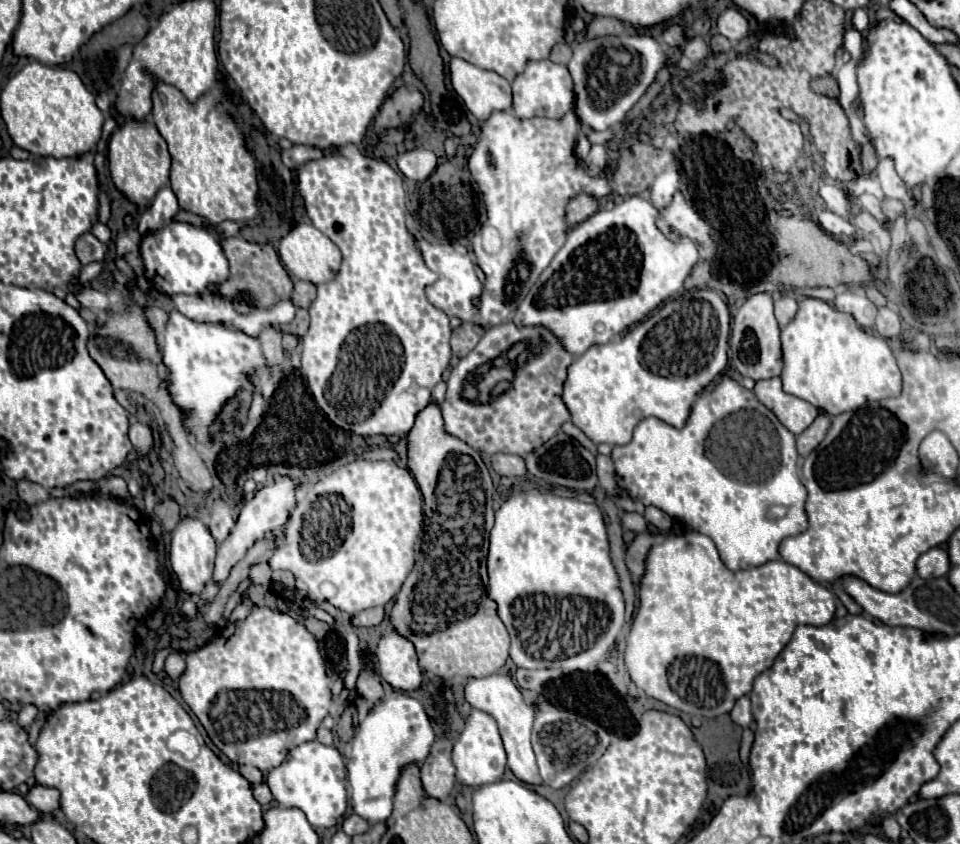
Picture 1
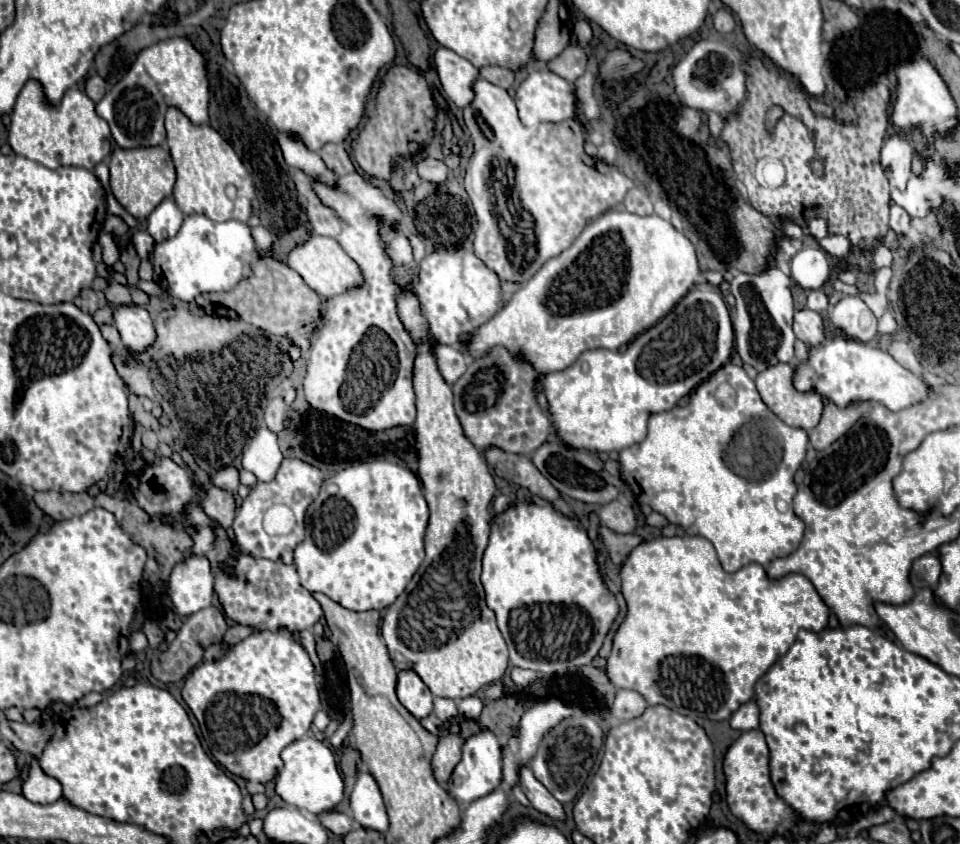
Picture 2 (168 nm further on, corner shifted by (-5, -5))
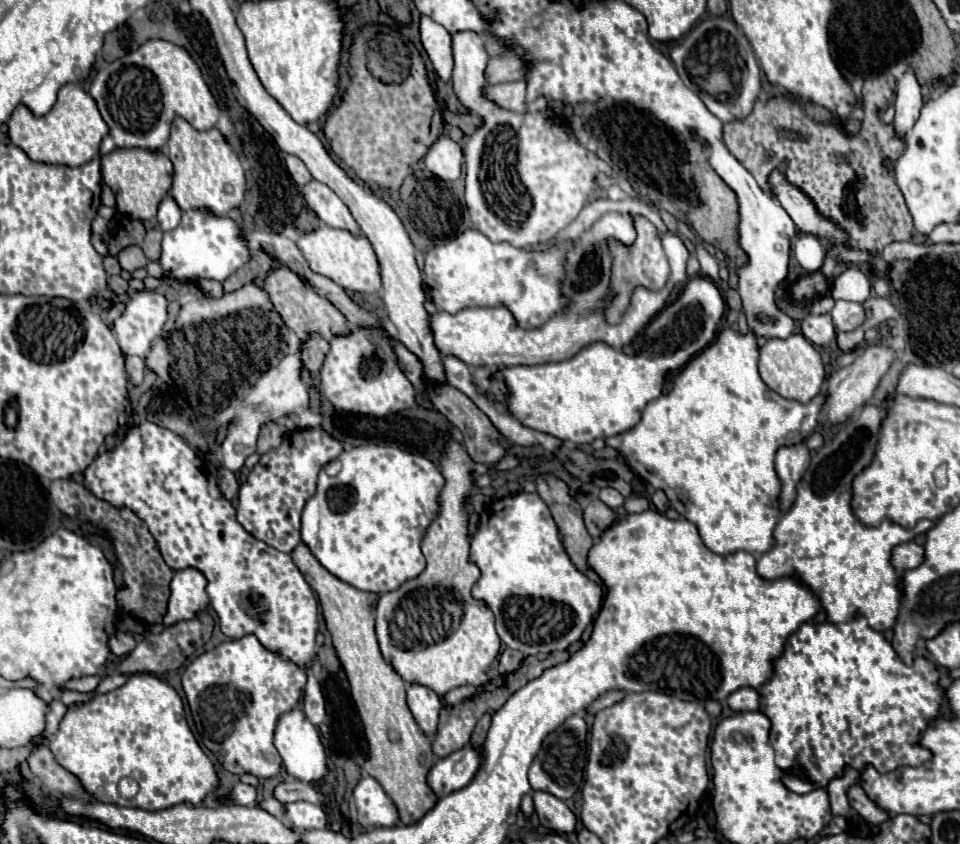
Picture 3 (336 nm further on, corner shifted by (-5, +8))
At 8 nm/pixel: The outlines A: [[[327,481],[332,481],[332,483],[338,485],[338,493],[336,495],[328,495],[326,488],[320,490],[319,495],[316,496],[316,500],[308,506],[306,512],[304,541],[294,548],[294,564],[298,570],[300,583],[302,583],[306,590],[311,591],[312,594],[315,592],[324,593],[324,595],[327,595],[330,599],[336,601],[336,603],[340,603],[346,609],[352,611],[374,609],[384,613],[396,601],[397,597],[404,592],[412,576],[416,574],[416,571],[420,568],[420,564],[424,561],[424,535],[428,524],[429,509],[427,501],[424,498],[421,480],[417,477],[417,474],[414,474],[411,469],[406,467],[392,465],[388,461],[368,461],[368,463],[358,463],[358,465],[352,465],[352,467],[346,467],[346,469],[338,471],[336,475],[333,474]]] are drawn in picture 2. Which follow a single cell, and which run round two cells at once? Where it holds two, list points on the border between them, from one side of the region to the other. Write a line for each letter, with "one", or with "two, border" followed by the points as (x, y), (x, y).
A: one

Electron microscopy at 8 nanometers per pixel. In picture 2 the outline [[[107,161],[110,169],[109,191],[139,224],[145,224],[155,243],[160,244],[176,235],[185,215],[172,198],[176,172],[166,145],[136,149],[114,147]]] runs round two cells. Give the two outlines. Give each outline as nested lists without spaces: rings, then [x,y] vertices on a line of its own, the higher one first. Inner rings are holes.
[[[166,145],[136,149],[114,147],[107,161],[110,169],[109,191],[139,224],[147,222],[150,213],[163,199],[173,196],[176,172]]]
[[[173,198],[163,199],[150,213],[145,229],[153,237],[156,244],[176,235],[184,221],[184,214],[178,209]]]

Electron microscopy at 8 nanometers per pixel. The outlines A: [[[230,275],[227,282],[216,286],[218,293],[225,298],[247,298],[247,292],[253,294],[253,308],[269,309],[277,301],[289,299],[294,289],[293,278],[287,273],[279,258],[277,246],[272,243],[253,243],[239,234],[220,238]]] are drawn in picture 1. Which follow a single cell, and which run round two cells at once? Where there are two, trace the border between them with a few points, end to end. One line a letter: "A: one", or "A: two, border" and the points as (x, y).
A: one

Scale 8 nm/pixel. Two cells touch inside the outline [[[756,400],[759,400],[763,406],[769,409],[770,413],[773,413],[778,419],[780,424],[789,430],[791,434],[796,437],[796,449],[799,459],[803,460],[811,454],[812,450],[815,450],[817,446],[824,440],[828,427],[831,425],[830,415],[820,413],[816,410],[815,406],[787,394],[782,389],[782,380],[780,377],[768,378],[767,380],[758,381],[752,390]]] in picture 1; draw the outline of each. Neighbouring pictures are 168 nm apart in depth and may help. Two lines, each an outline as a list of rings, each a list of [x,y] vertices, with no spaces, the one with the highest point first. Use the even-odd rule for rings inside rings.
[[[780,377],[756,382],[752,392],[756,400],[766,406],[795,437],[805,432],[820,414],[809,402],[785,393]]]
[[[820,413],[817,419],[801,435],[796,436],[796,449],[799,459],[803,460],[824,440],[831,425],[830,415]]]

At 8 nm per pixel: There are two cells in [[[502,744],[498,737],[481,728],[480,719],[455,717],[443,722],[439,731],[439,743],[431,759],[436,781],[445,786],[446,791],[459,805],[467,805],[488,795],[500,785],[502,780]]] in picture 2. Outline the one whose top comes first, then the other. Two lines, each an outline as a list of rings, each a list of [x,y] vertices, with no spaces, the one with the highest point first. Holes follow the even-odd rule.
[[[457,716],[443,722],[439,731],[439,743],[431,759],[434,778],[440,785],[446,785],[454,767],[460,762],[464,743],[481,730],[479,718],[472,720]]]
[[[481,730],[479,734],[470,736],[464,743],[461,760],[454,767],[452,775],[446,782],[445,789],[459,805],[467,805],[488,795],[500,785],[502,780],[502,744],[498,737],[487,730]]]

